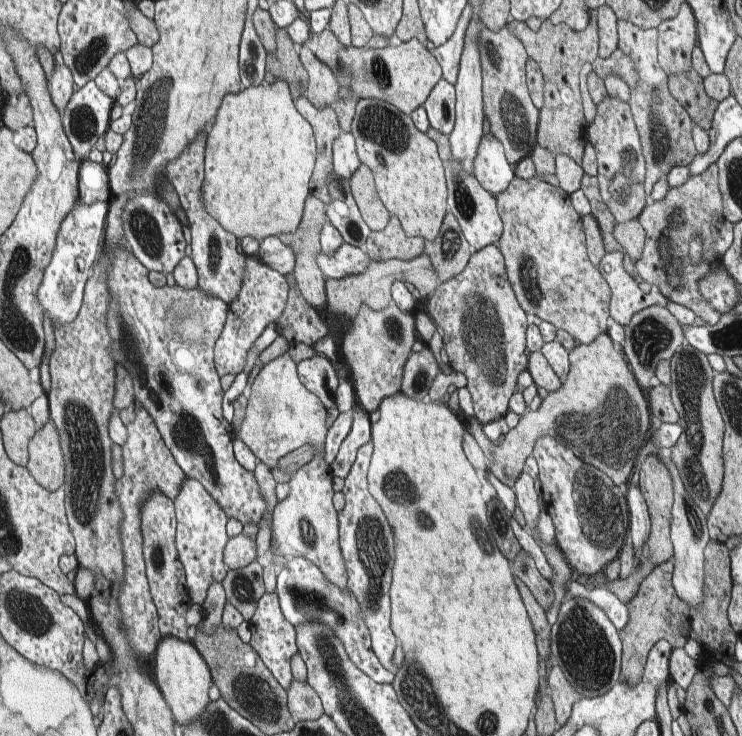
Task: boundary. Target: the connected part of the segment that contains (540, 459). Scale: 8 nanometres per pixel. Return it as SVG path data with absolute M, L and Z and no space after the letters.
M543 437L533 453L540 470L539 478L544 492L548 492L548 514L556 527L556 542L566 554L570 566L580 574L595 574L604 571L611 561L616 560L628 532L627 484L614 486L612 480L589 463L586 464L576 451L554 437Z

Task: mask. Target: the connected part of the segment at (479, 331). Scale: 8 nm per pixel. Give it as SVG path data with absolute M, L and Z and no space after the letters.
M487 245L485 249L474 251L465 270L462 270L460 274L454 276L451 280L438 284L437 290L428 297L428 304L426 304L426 308L428 309L427 314L429 315L429 318L436 324L438 331L443 336L445 345L444 349L446 350L446 348L448 348L448 350L446 350L446 361L448 362L448 365L452 367L454 371L462 372L466 379L468 379L466 387L472 395L472 401L474 402L474 414L477 421L484 426L502 418L502 416L508 412L508 400L510 400L510 396L513 396L514 390L516 390L516 378L520 378L520 375L526 371L526 364L529 364L529 362L526 362L526 360L528 360L528 356L524 354L524 350L526 350L526 338L524 338L524 334L526 334L526 328L528 328L526 314L524 314L520 300L517 299L516 292L513 291L512 284L509 282L508 272L506 271L505 266L505 258L501 254L500 248L496 245Z

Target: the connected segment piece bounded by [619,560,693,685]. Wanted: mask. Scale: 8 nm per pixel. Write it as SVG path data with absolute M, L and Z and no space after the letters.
M669 560L656 566L639 586L636 597L627 604L629 622L619 632L623 645L621 655L621 678L630 685L641 682L650 650L662 639L670 644L686 646L693 630L693 610L689 603L677 595L673 588L673 562Z

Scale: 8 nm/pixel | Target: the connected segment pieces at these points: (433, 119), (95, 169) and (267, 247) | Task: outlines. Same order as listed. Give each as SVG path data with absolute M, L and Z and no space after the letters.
M441 79L424 102L423 110L427 113L429 126L444 135L450 135L455 126L455 86Z
M85 158L80 164L80 198L82 203L92 205L99 201L109 201L111 197L107 168Z
M276 235L267 237L261 242L257 258L284 276L294 273L295 263L299 260L297 252L281 242Z

